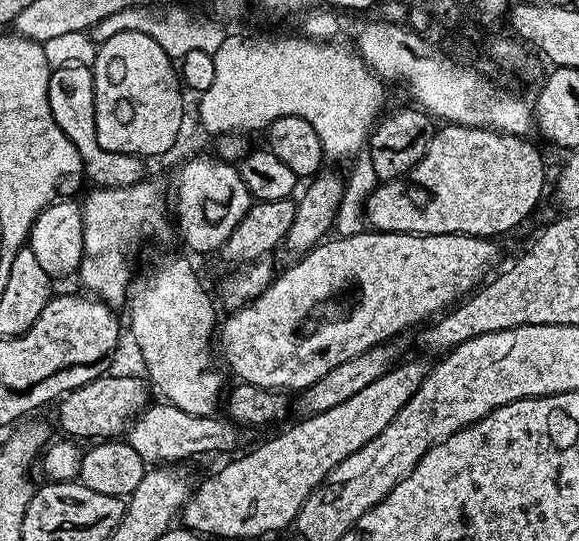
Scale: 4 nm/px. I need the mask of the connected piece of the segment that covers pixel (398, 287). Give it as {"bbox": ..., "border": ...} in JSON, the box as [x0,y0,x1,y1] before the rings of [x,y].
{"bbox":[220,229,498,393],"border":[[[365,229],[355,236],[330,237],[325,241],[307,251],[301,256],[286,272],[279,274],[277,278],[271,282],[269,289],[262,295],[257,295],[255,299],[250,300],[245,307],[239,307],[226,319],[226,324],[221,324],[220,339],[222,335],[222,347],[226,350],[226,359],[230,362],[230,367],[239,376],[241,382],[251,383],[252,385],[260,385],[267,387],[273,391],[283,393],[301,393],[307,387],[311,387],[316,381],[320,381],[320,377],[324,377],[324,373],[328,373],[332,369],[336,369],[336,365],[340,365],[344,361],[348,361],[352,357],[356,357],[360,353],[364,353],[370,347],[376,347],[378,344],[391,340],[405,327],[410,327],[413,323],[420,319],[426,318],[428,315],[435,316],[440,307],[447,308],[455,301],[461,300],[475,285],[481,284],[487,278],[486,270],[490,267],[490,262],[498,255],[498,247],[493,238],[483,237],[481,235],[415,235],[412,232],[390,232],[379,231],[377,229]]]}

